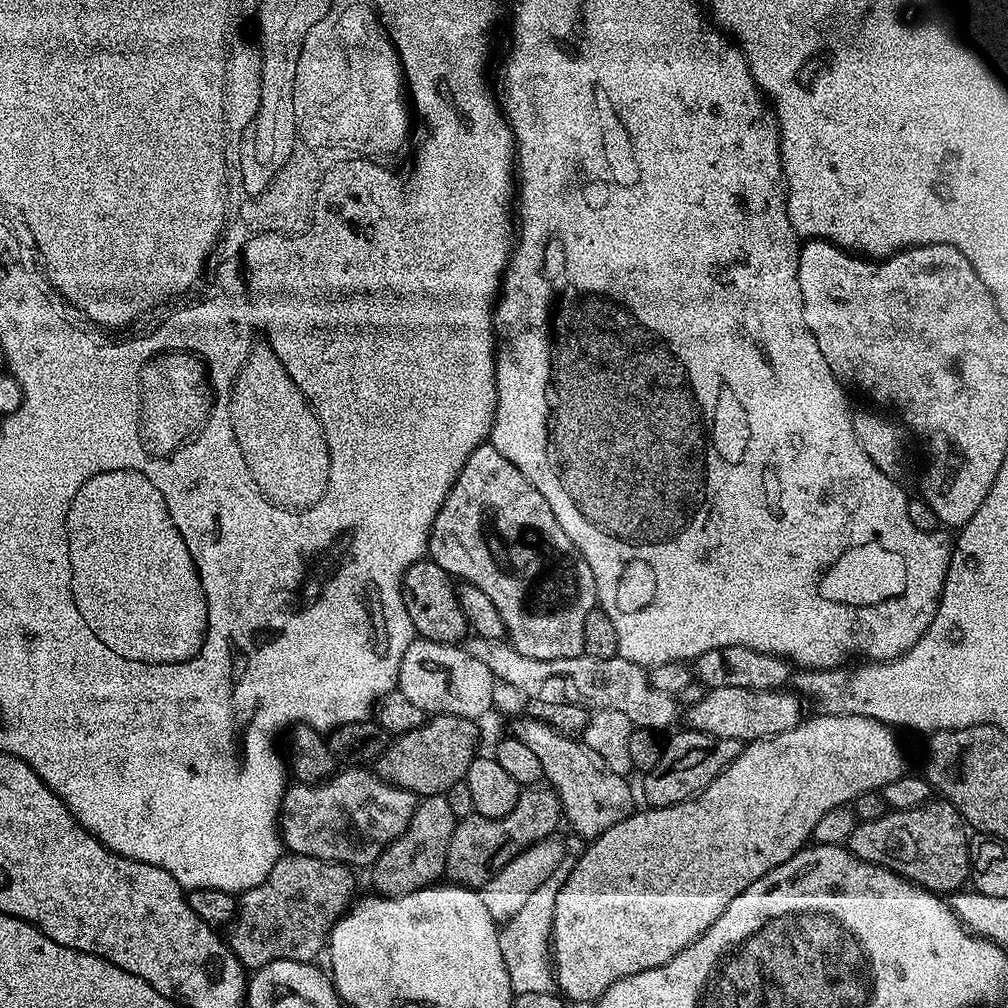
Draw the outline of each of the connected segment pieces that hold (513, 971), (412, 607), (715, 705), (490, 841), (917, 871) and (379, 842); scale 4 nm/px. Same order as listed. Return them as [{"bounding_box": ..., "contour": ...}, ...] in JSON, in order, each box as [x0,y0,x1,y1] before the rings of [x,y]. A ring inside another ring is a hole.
[{"bounding_box":[498,858,573,994],"contour":[[[566,858],[556,867],[554,874],[530,894],[529,900],[523,904],[522,910],[514,914],[514,918],[503,921],[500,928],[498,946],[502,946],[502,962],[506,962],[506,974],[510,974],[510,986],[516,994],[534,994],[535,992],[551,992],[554,988],[554,969],[552,967],[552,919],[554,918],[554,902],[558,898],[558,890],[566,882],[573,861]]]},{"bounding_box":[404,558,469,645],"contour":[[[431,558],[419,560],[408,567],[404,575],[404,605],[417,637],[459,645],[469,635],[468,619],[466,614],[462,614],[462,606],[458,606],[456,590],[453,577]]]},{"bounding_box":[687,686,802,742],"contour":[[[738,686],[710,688],[702,702],[687,709],[687,727],[694,732],[705,732],[718,738],[734,738],[741,742],[788,732],[802,719],[800,700],[788,691],[746,690]]]},{"bounding_box":[444,786,562,889],"contour":[[[548,786],[525,787],[514,810],[502,818],[473,814],[457,819],[454,838],[450,838],[450,850],[446,850],[444,870],[447,879],[459,882],[466,888],[483,889],[497,868],[510,862],[534,842],[553,835],[559,824],[562,824],[561,802],[555,791]]]},{"bounding_box":[846,798,969,894],"contour":[[[933,798],[917,808],[889,810],[874,822],[857,823],[846,847],[867,864],[889,868],[920,888],[937,894],[951,894],[963,889],[969,879],[969,839],[956,807],[943,798]]]},{"bounding_box":[278,766,418,870],"contour":[[[348,766],[328,777],[322,784],[293,783],[285,791],[280,803],[280,819],[278,831],[283,847],[297,856],[309,856],[319,860],[330,860],[333,864],[347,864],[359,870],[363,866],[371,866],[406,830],[410,818],[414,814],[418,797],[410,790],[399,788],[388,781],[380,779],[375,771],[364,766]]]}]

